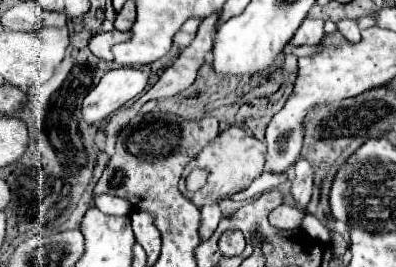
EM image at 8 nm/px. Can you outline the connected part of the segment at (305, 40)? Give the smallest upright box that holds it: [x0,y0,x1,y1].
[290,19,324,45]

